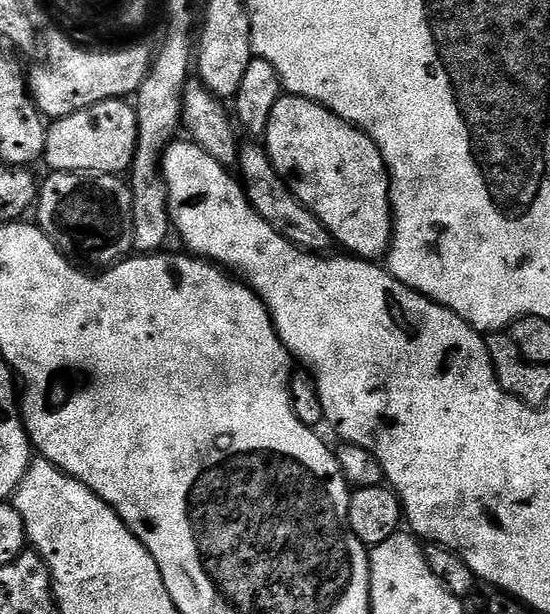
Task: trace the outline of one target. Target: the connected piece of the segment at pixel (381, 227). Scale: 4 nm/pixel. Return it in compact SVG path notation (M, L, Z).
M282 95L275 103L275 111L271 111L271 119L267 123L267 131L263 135L263 144L269 151L269 158L278 175L288 181L289 189L292 193L321 220L323 227L327 227L327 231L333 236L334 242L338 246L342 245L345 248L342 250L346 254L355 257L364 257L366 261L371 262L376 262L388 254L389 244L393 242L393 204L389 201L389 168L385 166L385 160L379 151L379 147L375 147L373 140L363 130L352 125L350 121L344 121L339 115L335 115L331 110L320 105L317 101L309 101L306 97Z

